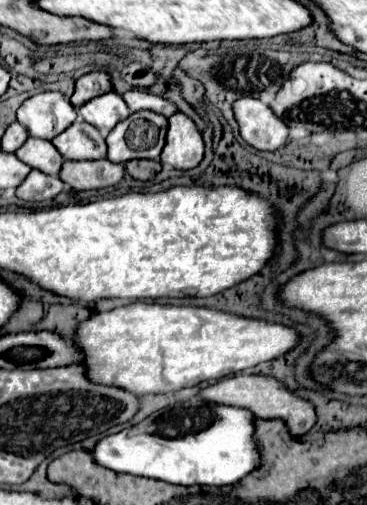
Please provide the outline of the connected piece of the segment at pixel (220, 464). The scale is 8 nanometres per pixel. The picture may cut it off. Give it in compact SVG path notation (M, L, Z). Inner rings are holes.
M198 397L164 407L142 423L100 439L92 455L96 463L116 473L160 479L184 487L234 485L262 465L254 413L244 407L218 405Z

